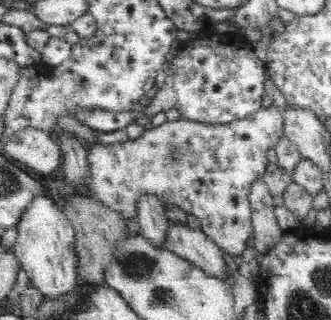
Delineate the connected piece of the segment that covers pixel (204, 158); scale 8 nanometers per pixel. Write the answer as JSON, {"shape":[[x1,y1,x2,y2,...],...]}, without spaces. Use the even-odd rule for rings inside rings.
{"shape":[[274,104,265,109,262,107,250,116,226,123,200,122,180,116,177,120,166,120,160,126,146,128,139,138,133,140,128,139,118,144,86,144,87,176,70,181,66,179,62,168,59,168,49,177,50,186,54,198,61,204,72,204,78,198,92,198,118,213,124,221,139,222,138,206,144,198,152,196,164,206,171,204,186,214,196,216,207,238,224,253,235,257,242,255,251,237,250,190,254,182,264,177,269,164,266,153,270,148,275,148,283,137,283,124,283,115]]}

